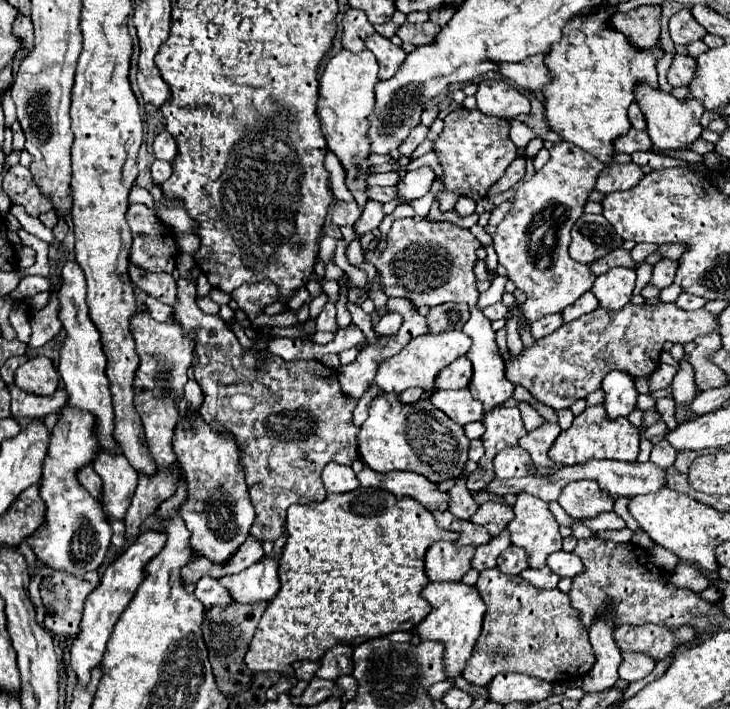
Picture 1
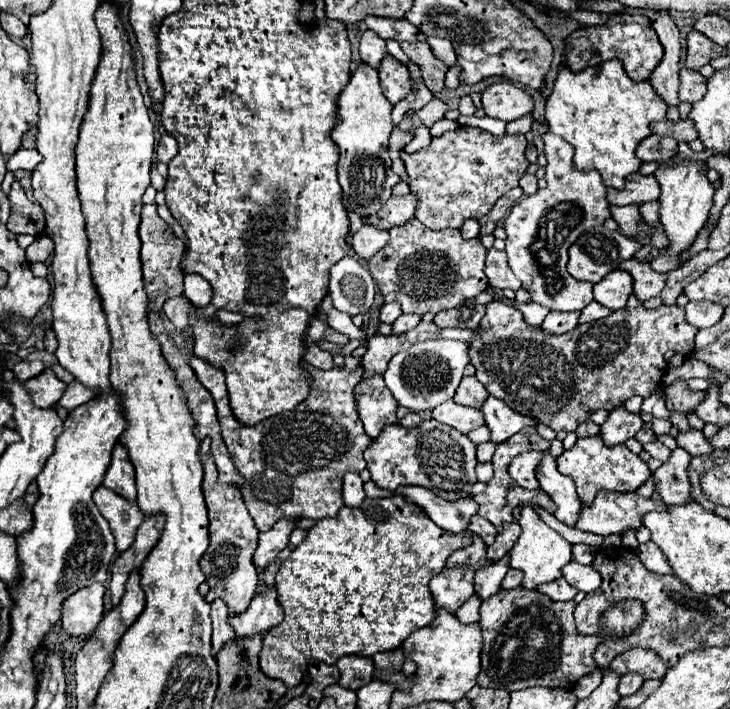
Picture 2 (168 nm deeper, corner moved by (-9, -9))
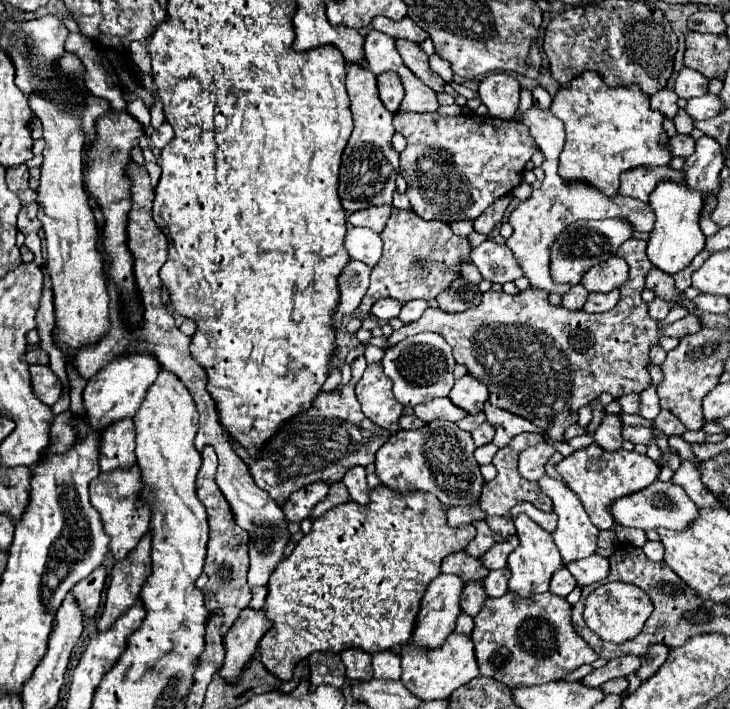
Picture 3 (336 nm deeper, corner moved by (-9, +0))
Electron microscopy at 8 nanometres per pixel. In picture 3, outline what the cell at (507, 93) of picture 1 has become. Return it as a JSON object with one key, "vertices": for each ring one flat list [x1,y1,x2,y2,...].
{"vertices":[[492,73,480,81,478,95,488,107,490,117,512,119,520,101,520,83,508,73]]}

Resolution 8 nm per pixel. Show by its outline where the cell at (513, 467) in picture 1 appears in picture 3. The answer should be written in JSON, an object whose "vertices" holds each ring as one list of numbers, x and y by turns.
{"vertices":[[546,441,524,449,518,457,520,475,528,481,538,481,540,475,544,475,544,465,552,453,554,453,554,449]]}

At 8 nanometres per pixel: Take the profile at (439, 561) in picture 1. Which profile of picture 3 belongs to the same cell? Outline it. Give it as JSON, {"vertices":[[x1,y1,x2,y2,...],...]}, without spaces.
{"vertices":[[440,573,432,579,422,599,412,643,420,643,420,647,440,647,440,643,454,631,462,589,464,581,458,575]]}

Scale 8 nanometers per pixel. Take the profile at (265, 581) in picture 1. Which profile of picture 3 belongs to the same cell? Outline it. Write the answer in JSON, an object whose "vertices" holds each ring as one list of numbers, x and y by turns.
{"vertices":[[246,607,224,637,226,659,220,675,226,679,234,679,236,675,240,675,244,663,252,659,260,639,270,627,272,627,272,621,266,617,262,609]]}

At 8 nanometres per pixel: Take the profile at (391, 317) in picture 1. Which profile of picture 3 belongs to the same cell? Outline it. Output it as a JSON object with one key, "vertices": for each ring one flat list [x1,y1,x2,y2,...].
{"vertices":[[416,299,416,301,408,301,406,305,402,305,402,311,400,311,400,321,402,323,412,323,416,319,422,317,422,313,428,309,428,301,424,299]]}

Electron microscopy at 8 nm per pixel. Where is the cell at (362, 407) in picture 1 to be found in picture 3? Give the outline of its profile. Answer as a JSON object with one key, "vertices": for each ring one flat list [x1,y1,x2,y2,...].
{"vertices":[[370,363,356,383,356,397,362,405,362,411,378,427,384,427,396,433,398,419,402,415,402,405,392,395,392,383,388,383,382,373,382,363]]}

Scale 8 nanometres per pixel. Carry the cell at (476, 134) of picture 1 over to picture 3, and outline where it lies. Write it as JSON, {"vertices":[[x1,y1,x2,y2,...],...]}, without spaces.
{"vertices":[[394,113,394,127,408,141,408,147,400,153,400,173,406,177,408,183,406,195,412,209,428,221,474,221,486,211,488,205,492,205,500,195,510,193,522,181,524,165,538,149,536,143,532,143,532,137,524,123,480,115,440,117,438,113]]}

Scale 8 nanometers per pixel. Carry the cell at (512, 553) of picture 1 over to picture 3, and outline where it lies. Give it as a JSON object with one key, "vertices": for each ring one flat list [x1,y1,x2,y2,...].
{"vertices":[[510,567,490,571,484,579,484,589,488,591,488,597,500,597,508,591,508,579,510,579]]}

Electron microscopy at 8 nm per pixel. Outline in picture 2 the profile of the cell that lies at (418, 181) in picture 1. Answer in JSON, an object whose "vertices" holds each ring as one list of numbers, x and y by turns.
{"vertices":[[408,194,404,198,392,196,390,200,384,202,380,212,364,218,362,222,376,226,380,230,390,230,392,226,402,226,404,222,414,218,414,210,416,210,416,198,412,194]]}

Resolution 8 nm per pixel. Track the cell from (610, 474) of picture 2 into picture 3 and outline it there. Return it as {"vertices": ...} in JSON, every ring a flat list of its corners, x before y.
{"vertices":[[596,443,574,451,572,455,564,457,558,465,556,471,562,475,562,479,572,487,572,491,578,493,580,501,584,503,592,523,596,523,598,529,612,529,614,519,608,513,608,507,614,499,636,493,644,487,648,487,660,473,660,465,654,463,648,455,640,455,636,451,626,451,626,449,616,449,616,451,604,451]]}

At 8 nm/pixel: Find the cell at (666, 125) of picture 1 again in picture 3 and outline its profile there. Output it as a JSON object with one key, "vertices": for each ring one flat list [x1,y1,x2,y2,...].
{"vertices":[[660,181,650,195,650,207,654,211,656,223,648,241,648,259,654,267,674,275,704,249,706,235,700,229,700,211,704,207,702,193,676,181]]}

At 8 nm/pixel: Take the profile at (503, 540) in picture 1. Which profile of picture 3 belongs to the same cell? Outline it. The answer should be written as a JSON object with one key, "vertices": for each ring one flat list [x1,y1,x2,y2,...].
{"vertices":[[480,579,480,581,472,581,472,583,468,583,468,585,464,587,464,591,462,591,460,607,462,607,464,613,468,613,468,615,474,617,474,615,480,611,482,603,484,603,486,599,488,599,488,595,486,595,486,591,484,591,484,587,482,587,482,579]]}

